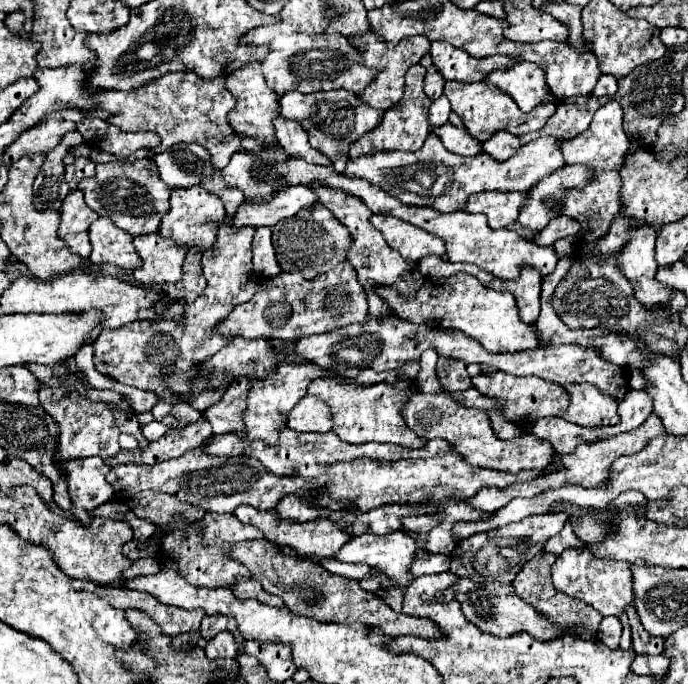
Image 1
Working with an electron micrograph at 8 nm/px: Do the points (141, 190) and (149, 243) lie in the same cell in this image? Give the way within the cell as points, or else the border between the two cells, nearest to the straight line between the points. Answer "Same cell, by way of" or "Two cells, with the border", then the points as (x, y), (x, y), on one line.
Two cells, with the border (133, 237), (141, 236), (144, 234), (158, 233)

